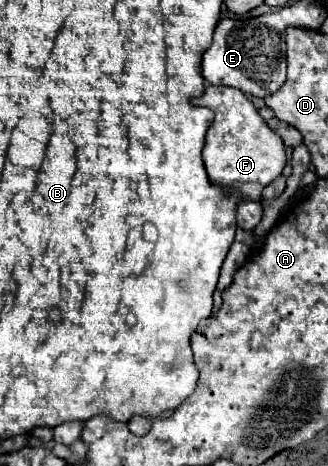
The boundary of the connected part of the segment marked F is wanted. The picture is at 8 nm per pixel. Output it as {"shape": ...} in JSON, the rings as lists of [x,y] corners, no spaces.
{"shape":[[[207,85],[201,97],[191,99],[193,105],[209,107],[215,113],[215,119],[207,131],[203,161],[207,175],[213,185],[239,193],[243,201],[259,201],[261,191],[281,177],[285,167],[285,147],[279,135],[275,135],[263,117],[249,101],[249,97],[233,87],[213,87]]]}

